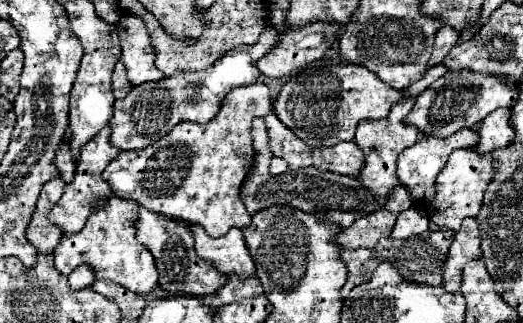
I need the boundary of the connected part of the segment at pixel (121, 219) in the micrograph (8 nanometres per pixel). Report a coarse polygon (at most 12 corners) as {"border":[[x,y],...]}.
{"border":[[111,195],[81,231],[63,233],[55,267],[87,263],[141,295],[157,287],[135,239],[139,205]]}

